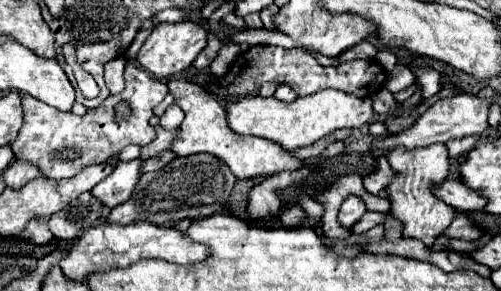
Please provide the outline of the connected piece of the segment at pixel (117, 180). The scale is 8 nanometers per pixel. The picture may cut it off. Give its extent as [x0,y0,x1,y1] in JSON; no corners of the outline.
[94,160,142,206]

